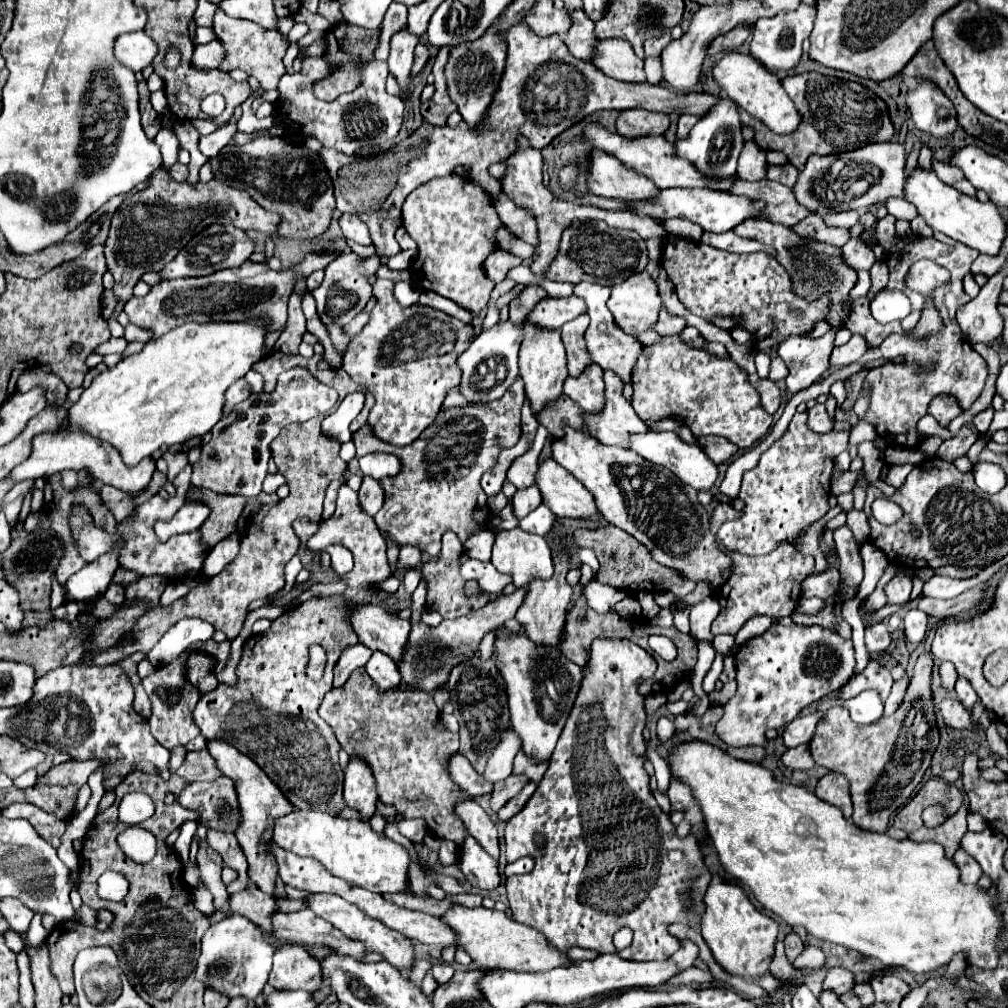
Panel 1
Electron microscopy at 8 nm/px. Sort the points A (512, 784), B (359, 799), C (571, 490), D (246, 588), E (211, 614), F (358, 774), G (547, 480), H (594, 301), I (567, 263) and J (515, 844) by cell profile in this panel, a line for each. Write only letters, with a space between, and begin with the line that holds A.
A
B F
C G
D E
H
I
J

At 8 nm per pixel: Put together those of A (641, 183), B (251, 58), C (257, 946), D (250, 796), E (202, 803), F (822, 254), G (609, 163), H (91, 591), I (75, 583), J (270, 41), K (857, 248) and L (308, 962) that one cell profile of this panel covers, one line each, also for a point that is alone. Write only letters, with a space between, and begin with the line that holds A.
A G
B J
C
D
E
F
H I
K
L

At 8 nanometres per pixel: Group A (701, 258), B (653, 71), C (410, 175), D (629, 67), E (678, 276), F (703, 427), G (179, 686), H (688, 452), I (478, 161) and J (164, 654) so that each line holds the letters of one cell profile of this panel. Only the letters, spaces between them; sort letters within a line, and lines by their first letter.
A E
B
C I
D
F
G
H
J

